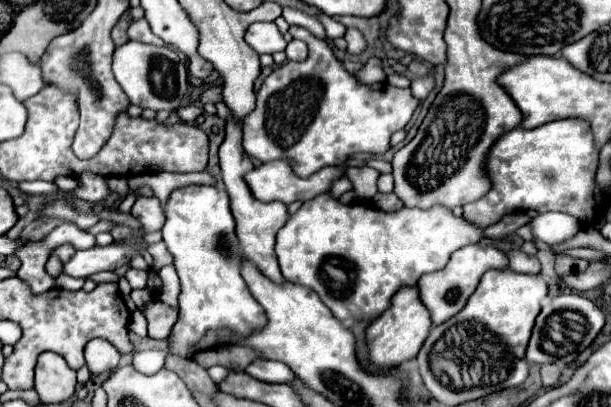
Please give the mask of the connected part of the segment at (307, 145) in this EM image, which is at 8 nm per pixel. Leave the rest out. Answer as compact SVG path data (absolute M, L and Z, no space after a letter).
M290 26L288 32L292 34L292 38L308 44L310 56L304 62L284 62L264 80L262 88L256 94L256 110L244 118L244 150L260 162L288 160L294 174L300 178L306 178L326 166L340 166L352 154L384 154L390 148L392 134L402 130L410 122L420 100L410 94L410 88L402 90L382 82L376 84L374 90L372 86L358 84L358 80L344 70L340 60L336 60L326 40L314 38L302 26Z

